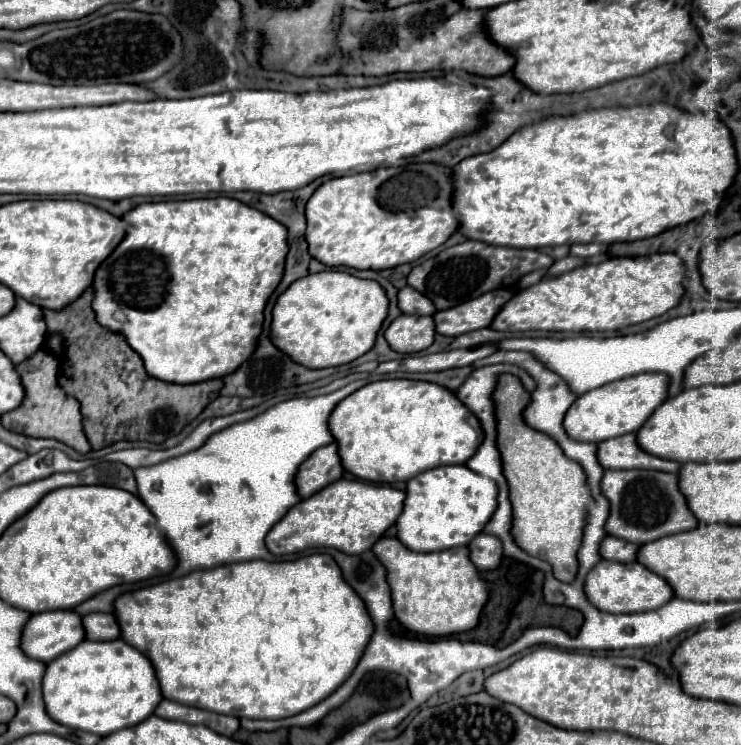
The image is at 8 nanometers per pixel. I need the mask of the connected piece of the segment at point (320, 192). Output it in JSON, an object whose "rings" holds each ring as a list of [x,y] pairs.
{"rings":[[[411,163],[407,167],[379,167],[369,173],[335,177],[325,181],[305,205],[305,239],[309,255],[327,267],[351,269],[393,269],[411,263],[435,247],[443,245],[455,231],[457,219],[451,211],[451,169],[431,163]]]}

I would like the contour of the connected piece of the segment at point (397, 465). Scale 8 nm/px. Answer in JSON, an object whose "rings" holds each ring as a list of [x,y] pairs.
{"rings":[[[385,379],[375,381],[343,399],[329,419],[331,433],[339,443],[343,467],[353,475],[373,483],[395,483],[407,481],[427,469],[441,467],[447,463],[467,463],[483,443],[483,427],[479,419],[457,399],[451,389],[445,389],[429,381],[409,379]]]}

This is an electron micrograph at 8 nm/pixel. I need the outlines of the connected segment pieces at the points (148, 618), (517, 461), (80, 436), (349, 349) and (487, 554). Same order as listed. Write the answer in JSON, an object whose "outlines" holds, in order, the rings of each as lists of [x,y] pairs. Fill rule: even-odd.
{"outlines":[[[[317,553],[309,557],[301,557],[295,561],[247,561],[247,563],[231,563],[221,565],[211,571],[193,571],[187,577],[169,579],[145,589],[137,589],[133,593],[125,593],[117,597],[115,601],[115,617],[119,619],[119,627],[123,629],[123,641],[137,647],[141,653],[145,653],[157,673],[157,679],[161,681],[161,691],[165,699],[187,703],[191,707],[223,713],[223,715],[235,715],[235,717],[247,717],[247,719],[285,719],[299,715],[323,699],[327,699],[337,687],[349,679],[349,675],[355,671],[357,663],[363,657],[365,647],[371,641],[371,633],[375,631],[371,615],[367,607],[363,607],[363,599],[355,593],[355,589],[343,579],[341,569],[337,567],[335,559],[327,553]]],[[[501,375],[493,393],[497,409],[497,447],[503,459],[503,473],[509,481],[509,499],[513,503],[513,537],[523,551],[551,563],[559,581],[571,583],[579,569],[579,547],[591,509],[591,493],[587,475],[579,463],[569,459],[557,441],[529,427],[523,411],[531,403],[531,395],[515,375]]],[[[39,349],[31,359],[15,365],[15,371],[21,377],[21,385],[25,389],[25,399],[23,403],[1,415],[1,425],[13,433],[23,433],[29,437],[49,437],[57,439],[69,447],[73,447],[79,453],[89,453],[91,447],[85,439],[83,425],[81,425],[81,411],[79,411],[79,401],[73,397],[67,397],[59,385],[57,385],[57,367],[59,359],[57,355],[47,349]]],[[[345,271],[305,275],[281,293],[273,307],[271,343],[291,361],[309,369],[327,369],[355,361],[367,353],[387,317],[387,297],[379,283],[357,279]]],[[[479,533],[469,543],[469,549],[471,549],[471,559],[473,559],[475,567],[479,567],[479,571],[497,569],[501,565],[503,545],[501,545],[501,539],[497,539],[495,535]]]]}

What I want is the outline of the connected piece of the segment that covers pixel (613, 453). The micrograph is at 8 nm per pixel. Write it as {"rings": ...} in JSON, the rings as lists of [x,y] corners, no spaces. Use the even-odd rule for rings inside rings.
{"rings":[[[627,433],[615,439],[601,441],[597,445],[597,459],[605,469],[657,469],[679,473],[681,463],[645,453],[635,439],[635,433]]]}

